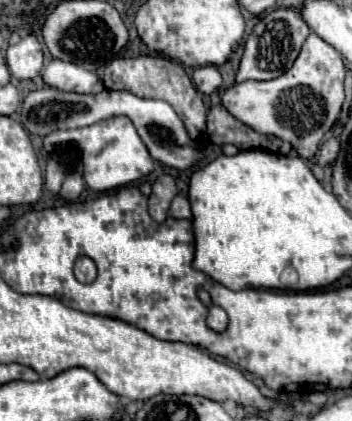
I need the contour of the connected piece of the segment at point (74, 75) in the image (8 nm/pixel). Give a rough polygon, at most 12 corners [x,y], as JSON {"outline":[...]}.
{"outline":[[51,60],[43,80],[53,88],[97,94],[105,88],[95,72]]}

